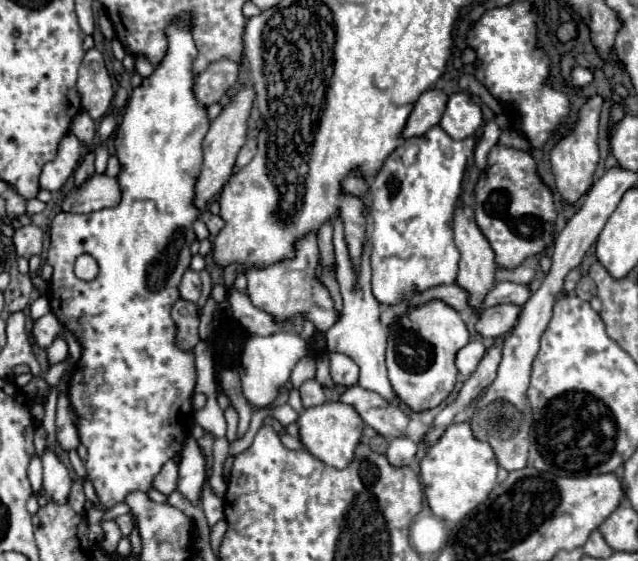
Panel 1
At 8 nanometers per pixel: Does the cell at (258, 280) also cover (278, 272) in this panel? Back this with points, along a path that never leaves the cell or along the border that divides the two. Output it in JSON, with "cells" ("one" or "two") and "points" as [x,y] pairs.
{"cells":"one","points":[[268,281]]}

